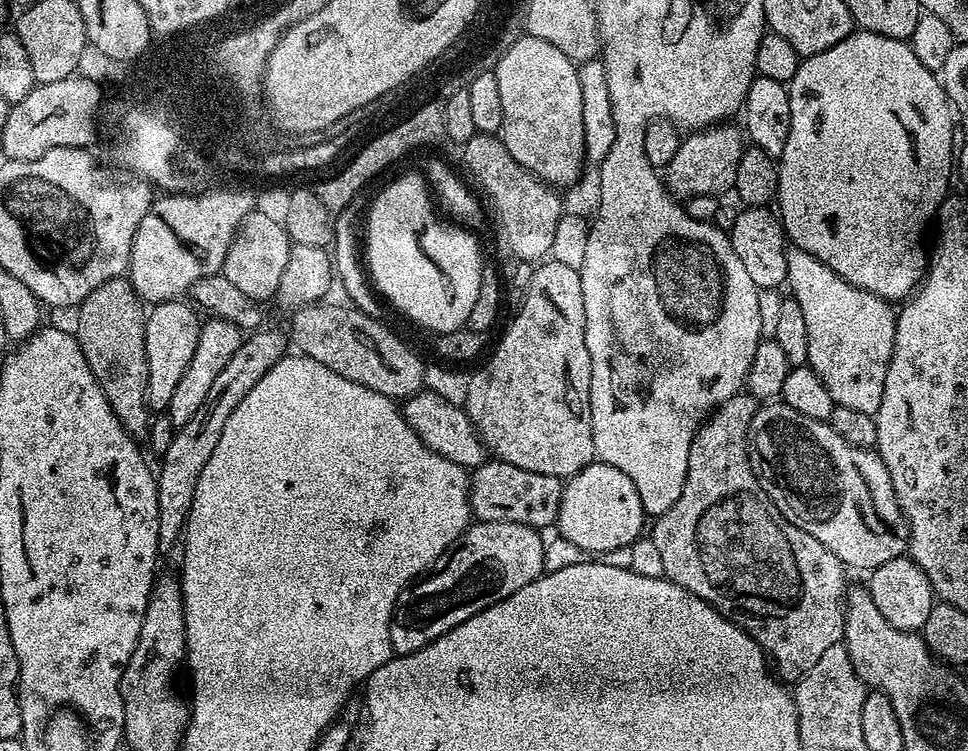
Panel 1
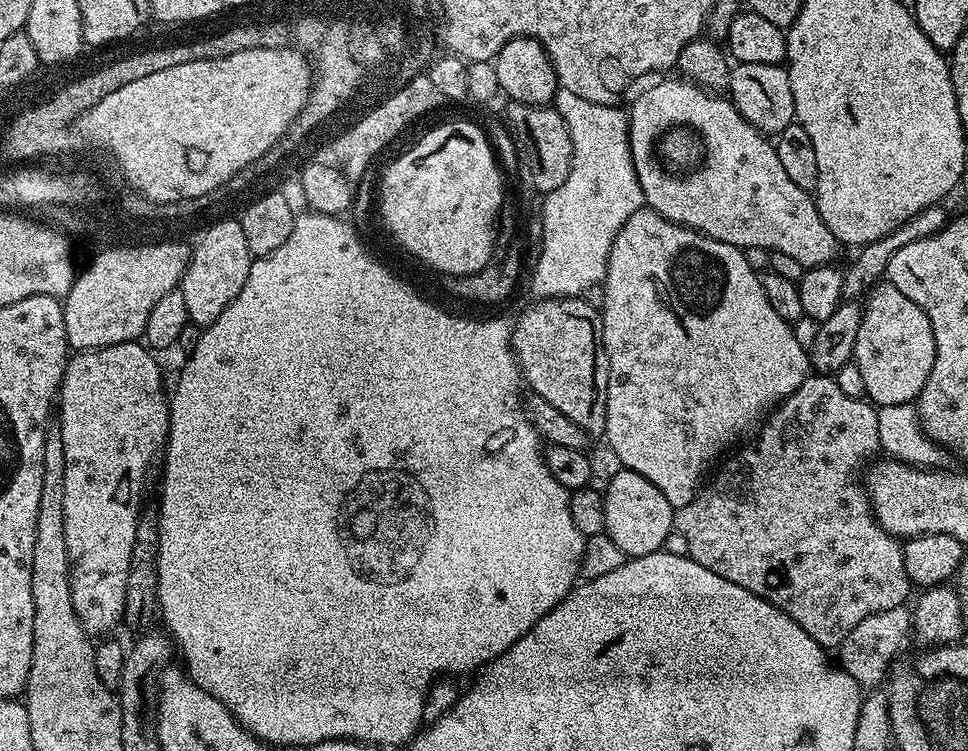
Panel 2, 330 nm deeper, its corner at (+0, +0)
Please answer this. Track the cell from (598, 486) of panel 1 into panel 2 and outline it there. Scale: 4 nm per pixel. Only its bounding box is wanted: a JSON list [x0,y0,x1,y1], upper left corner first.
[603,470,674,557]

